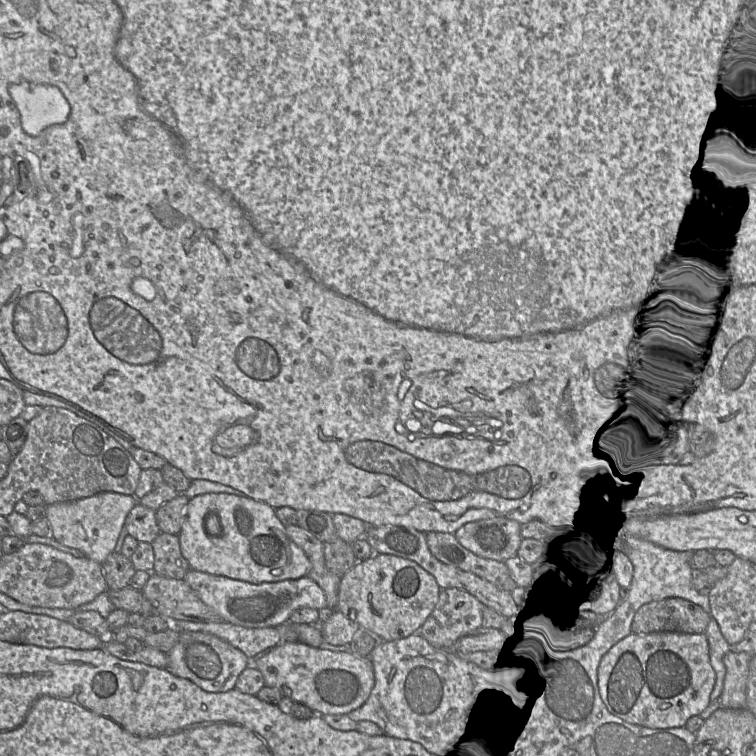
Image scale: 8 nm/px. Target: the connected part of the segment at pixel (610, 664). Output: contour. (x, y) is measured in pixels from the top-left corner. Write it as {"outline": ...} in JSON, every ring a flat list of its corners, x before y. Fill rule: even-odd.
{"outline":[[630,633,602,656,597,668,599,694,609,712,628,723,647,728,684,727,690,717,700,716,711,702,715,681,705,633]]}

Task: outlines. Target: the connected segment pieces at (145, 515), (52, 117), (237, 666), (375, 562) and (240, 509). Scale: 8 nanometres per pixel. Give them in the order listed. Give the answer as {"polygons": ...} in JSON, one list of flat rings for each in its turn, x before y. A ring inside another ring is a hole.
{"polygons":[[[139,502,129,512,124,527,128,534,139,543,152,543,161,533,156,520,156,512]],[[10,84,9,93,20,114,20,121,24,132,30,136,37,136,48,127,65,123,70,116,70,105,60,89,47,84,25,85]],[[180,632,178,642,167,653,167,669,195,683,206,692,221,693,235,688,240,674,251,664,245,654,228,642,208,633]],[[374,554,371,558,357,561,341,578,338,603,334,610,343,613,380,641,394,641,419,633,421,626,432,613,441,588,435,578,414,561,389,554]],[[207,493,190,499,182,520,182,528,178,534,180,550,191,569,212,575,225,576,252,584,278,582,287,579,299,579,307,576,311,562,286,534,285,526,277,518,275,509,247,496,235,496,227,493],[210,513,218,515,221,533,210,535,205,530,205,519]]]}

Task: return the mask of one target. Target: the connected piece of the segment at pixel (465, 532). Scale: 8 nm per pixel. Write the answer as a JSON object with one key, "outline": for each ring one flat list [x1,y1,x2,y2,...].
{"outline":[[506,518,470,522,453,535,467,550,477,556,505,561,517,555,522,537,521,524]]}

